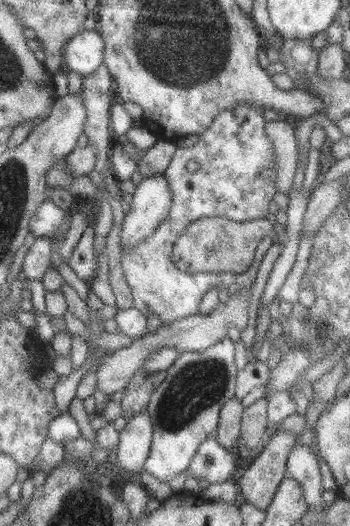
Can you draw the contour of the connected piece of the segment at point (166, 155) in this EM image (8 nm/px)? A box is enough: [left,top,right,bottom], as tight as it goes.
[139,140,179,178]

